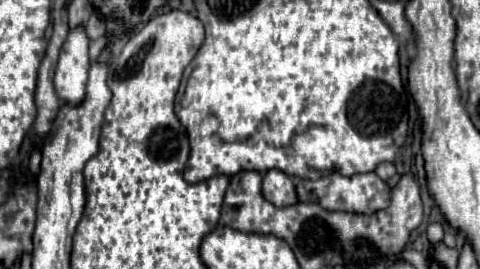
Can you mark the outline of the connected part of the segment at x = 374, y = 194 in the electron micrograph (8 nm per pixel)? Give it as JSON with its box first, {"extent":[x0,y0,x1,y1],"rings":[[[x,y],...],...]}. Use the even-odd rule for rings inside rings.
{"extent":[297,172,391,214],"rings":[[[333,172],[315,182],[297,180],[297,194],[301,202],[317,202],[325,210],[341,210],[341,212],[357,212],[357,214],[375,214],[377,210],[387,208],[391,200],[391,188],[375,172],[353,174],[351,178],[339,172]]]}

